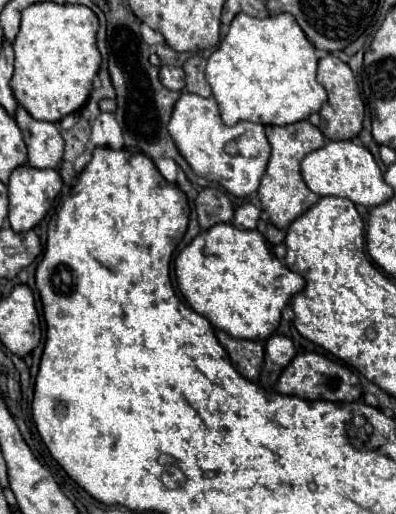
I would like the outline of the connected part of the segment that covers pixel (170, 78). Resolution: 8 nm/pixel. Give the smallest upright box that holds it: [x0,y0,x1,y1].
[159,65,185,91]

